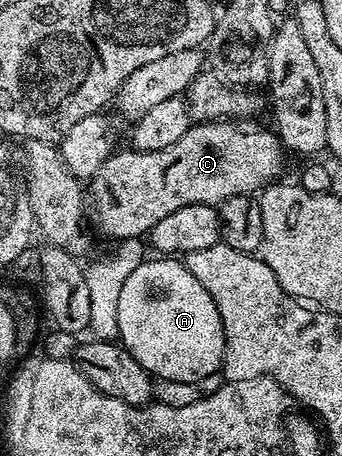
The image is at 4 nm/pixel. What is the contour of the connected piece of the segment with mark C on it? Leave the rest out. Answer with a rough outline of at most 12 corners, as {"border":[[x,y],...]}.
{"border":[[193,123],[166,150],[113,151],[90,220],[113,242],[166,214],[277,183],[275,131]]}

